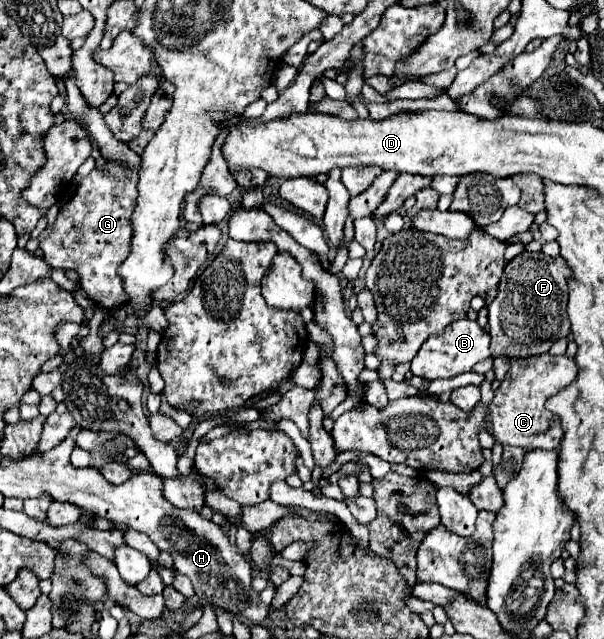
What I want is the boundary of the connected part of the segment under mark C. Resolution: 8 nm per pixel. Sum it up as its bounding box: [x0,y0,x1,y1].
[489,354,577,450]

